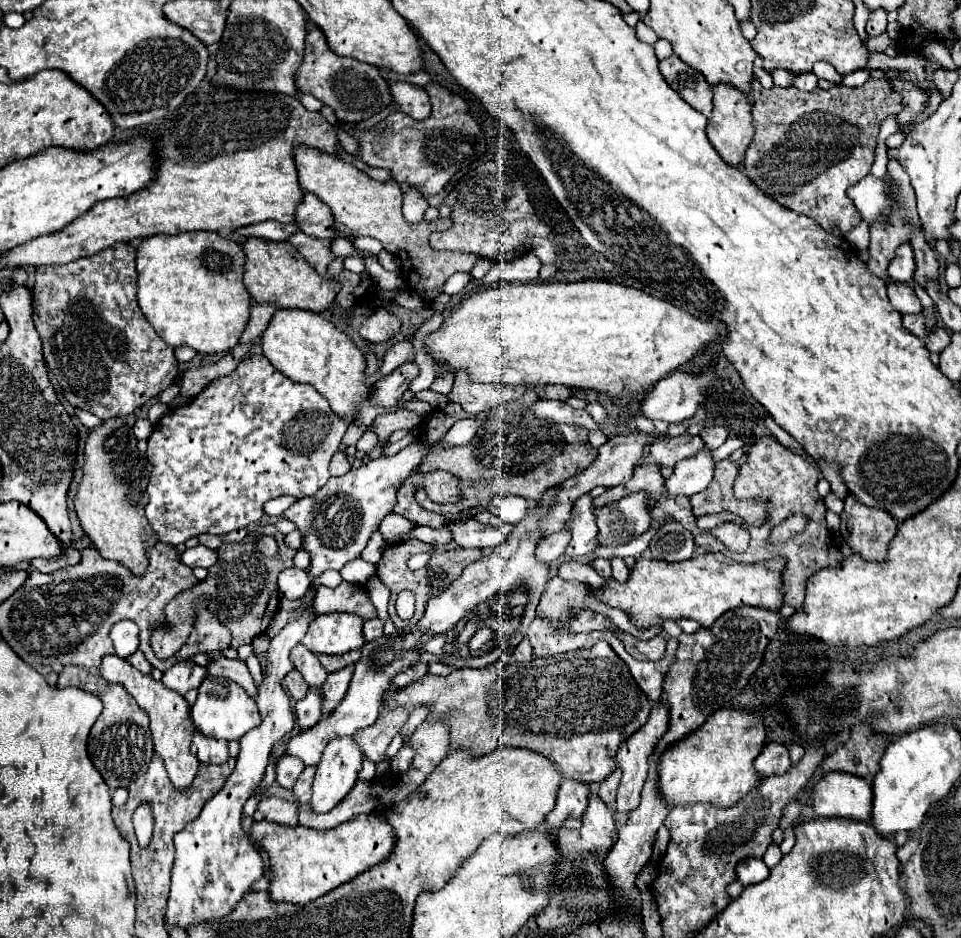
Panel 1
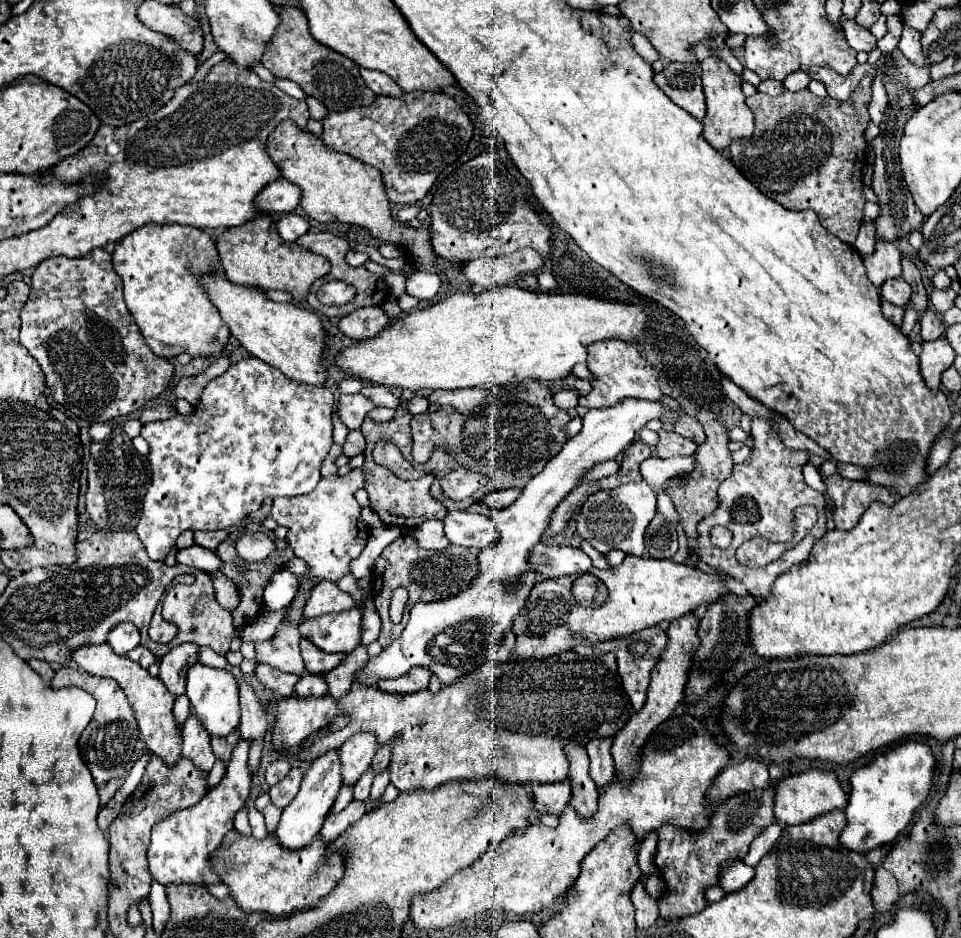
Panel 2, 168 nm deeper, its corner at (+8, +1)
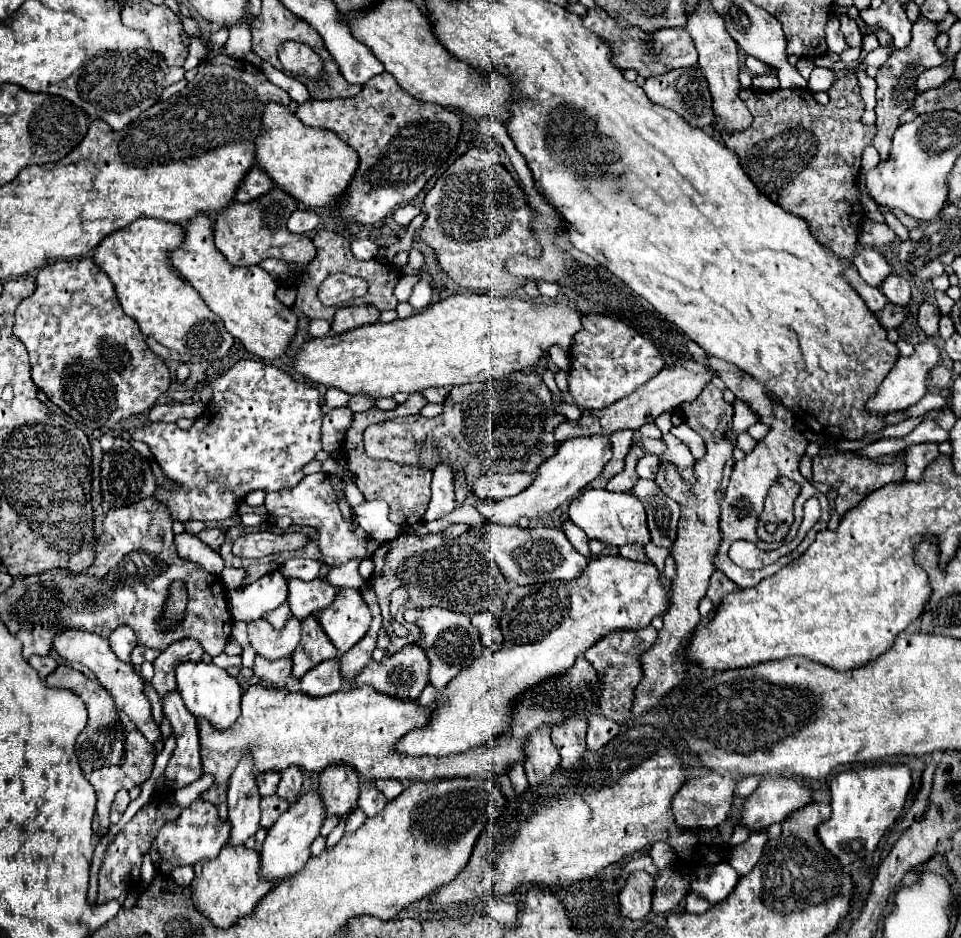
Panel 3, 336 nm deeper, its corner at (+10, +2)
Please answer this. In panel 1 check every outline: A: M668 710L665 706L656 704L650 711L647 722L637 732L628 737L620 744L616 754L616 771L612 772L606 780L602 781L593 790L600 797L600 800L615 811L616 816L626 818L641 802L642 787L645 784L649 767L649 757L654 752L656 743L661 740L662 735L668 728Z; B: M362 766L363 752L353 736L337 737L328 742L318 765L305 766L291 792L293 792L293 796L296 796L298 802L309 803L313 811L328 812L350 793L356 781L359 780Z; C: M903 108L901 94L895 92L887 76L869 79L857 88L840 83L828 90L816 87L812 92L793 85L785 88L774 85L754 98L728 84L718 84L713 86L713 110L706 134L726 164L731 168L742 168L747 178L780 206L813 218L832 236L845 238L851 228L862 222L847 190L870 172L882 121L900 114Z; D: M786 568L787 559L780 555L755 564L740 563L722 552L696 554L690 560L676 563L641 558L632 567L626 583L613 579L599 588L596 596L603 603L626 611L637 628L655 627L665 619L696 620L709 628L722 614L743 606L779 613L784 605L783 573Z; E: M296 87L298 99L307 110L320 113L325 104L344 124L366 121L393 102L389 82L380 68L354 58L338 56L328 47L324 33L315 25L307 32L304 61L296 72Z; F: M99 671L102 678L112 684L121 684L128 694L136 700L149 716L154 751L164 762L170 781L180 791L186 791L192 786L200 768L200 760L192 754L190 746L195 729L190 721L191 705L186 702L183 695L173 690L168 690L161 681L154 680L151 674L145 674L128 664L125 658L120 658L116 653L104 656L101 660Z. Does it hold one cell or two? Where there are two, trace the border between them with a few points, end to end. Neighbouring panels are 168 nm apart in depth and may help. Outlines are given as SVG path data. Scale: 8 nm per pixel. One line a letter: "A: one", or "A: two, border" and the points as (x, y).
A: two, border (616, 767), (620, 770), (621, 775), (615, 793), (615, 810)
B: two, border (317, 765), (312, 784), (309, 802)
C: two, border (752, 98), (750, 113), (754, 130), (744, 152), (741, 163), (742, 167)
D: one
E: two, border (298, 90), (311, 93), (323, 104)
F: one

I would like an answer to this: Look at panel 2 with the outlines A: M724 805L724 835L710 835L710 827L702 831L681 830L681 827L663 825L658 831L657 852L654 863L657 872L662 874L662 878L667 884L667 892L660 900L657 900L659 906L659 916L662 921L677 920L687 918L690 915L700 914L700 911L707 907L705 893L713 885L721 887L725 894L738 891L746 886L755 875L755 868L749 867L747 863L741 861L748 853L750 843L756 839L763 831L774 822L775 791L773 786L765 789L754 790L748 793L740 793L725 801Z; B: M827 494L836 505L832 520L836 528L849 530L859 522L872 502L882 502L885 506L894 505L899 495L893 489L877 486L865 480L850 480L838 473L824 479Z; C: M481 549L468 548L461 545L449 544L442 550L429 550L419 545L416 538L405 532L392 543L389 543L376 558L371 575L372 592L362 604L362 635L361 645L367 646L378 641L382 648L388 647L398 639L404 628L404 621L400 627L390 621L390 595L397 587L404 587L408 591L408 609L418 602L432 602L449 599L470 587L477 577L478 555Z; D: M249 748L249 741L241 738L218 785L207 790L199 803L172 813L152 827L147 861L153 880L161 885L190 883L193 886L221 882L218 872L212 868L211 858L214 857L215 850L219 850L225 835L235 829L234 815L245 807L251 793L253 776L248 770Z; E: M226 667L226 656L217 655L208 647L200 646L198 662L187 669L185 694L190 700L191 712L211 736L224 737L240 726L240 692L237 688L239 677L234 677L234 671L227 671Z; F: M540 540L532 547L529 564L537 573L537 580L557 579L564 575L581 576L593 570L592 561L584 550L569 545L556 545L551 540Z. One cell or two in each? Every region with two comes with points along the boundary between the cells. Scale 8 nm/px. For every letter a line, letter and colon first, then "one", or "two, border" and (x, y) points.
A: two, border (740, 860), (735, 858), (725, 861), (718, 871), (717, 883)
B: one
C: two, border (371, 595), (381, 622), (377, 640)
D: one
E: two, border (198, 662), (212, 666), (225, 670)
F: one

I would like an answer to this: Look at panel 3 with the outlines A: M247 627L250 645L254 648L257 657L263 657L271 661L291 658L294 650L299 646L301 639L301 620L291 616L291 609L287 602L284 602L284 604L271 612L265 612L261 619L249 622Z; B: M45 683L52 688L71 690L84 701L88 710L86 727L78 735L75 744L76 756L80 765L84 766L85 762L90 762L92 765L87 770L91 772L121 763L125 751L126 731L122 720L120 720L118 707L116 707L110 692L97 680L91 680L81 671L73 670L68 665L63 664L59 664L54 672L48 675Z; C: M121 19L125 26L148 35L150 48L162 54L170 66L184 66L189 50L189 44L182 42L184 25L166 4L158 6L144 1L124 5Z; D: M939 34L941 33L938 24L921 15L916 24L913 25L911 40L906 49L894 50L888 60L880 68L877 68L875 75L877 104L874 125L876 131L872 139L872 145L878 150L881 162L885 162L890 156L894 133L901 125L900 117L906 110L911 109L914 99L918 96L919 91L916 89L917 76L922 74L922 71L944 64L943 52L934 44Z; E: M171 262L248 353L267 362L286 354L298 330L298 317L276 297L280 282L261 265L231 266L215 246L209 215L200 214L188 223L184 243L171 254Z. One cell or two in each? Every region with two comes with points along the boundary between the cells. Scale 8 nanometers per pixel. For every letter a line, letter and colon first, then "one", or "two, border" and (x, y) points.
A: two, border (291, 616), (279, 628), (272, 626), (265, 619), (261, 619)
B: one
C: one
D: one
E: one

